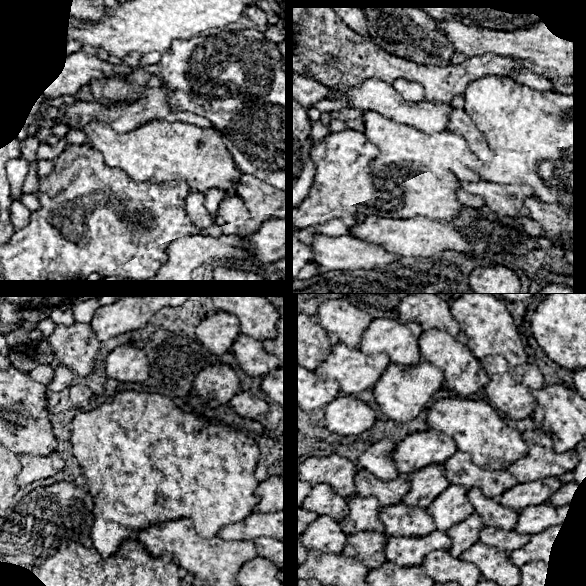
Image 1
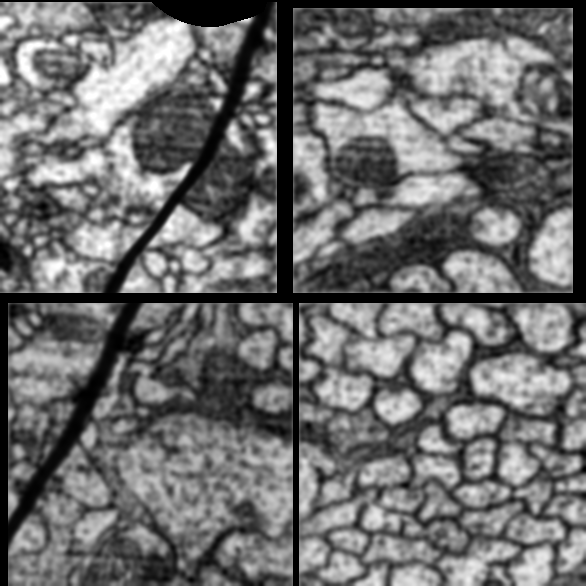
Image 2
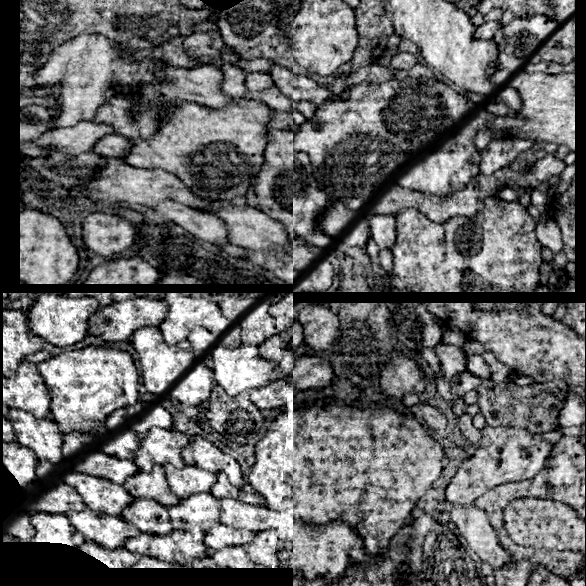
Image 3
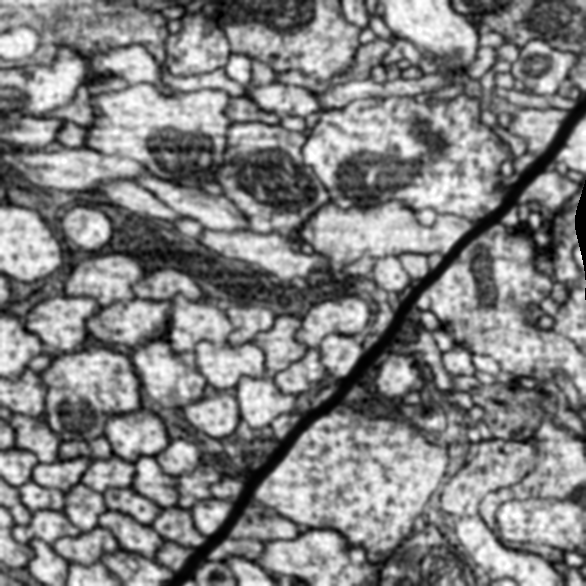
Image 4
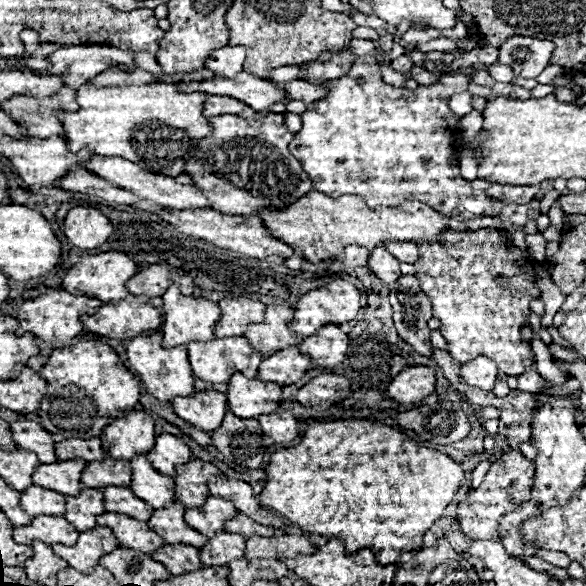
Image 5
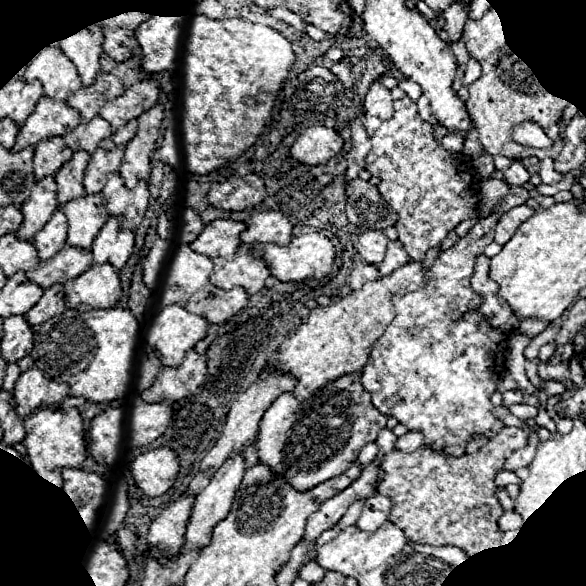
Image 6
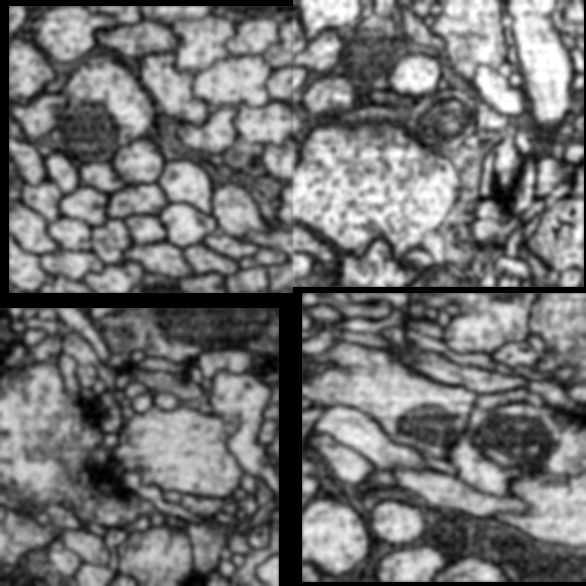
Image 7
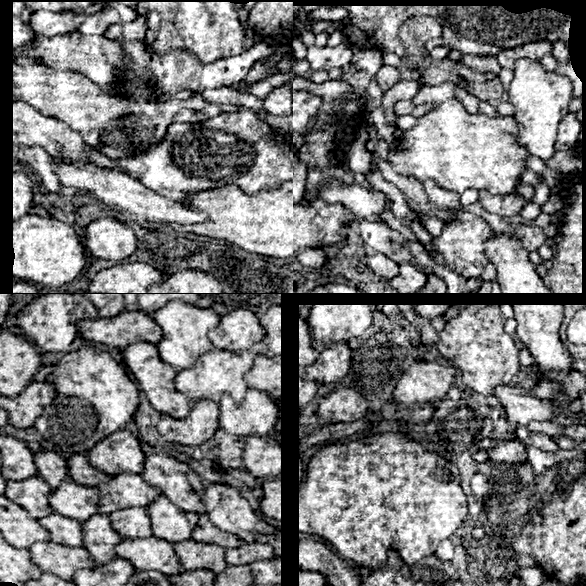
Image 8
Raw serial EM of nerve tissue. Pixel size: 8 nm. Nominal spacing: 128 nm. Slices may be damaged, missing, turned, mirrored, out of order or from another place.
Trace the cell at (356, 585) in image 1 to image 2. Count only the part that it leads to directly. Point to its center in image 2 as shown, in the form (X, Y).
(386, 548)

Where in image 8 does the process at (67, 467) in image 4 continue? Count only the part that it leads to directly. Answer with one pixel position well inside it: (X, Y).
(79, 502)

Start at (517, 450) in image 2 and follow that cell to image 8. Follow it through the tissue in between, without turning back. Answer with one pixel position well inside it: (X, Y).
(127, 490)

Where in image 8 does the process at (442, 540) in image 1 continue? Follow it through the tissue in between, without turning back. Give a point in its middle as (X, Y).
(154, 553)

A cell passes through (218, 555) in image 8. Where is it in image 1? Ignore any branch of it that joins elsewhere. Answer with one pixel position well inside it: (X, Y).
(363, 518)

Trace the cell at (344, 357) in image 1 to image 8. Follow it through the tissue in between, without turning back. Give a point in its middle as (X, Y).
(220, 372)

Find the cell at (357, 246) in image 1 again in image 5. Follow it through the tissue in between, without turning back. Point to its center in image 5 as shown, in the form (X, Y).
(77, 182)

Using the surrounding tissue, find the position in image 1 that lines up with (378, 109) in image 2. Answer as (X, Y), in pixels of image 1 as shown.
(444, 138)

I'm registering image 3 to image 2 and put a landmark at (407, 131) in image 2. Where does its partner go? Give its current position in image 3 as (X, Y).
(191, 135)

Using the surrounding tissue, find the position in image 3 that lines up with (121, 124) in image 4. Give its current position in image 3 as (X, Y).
(141, 132)

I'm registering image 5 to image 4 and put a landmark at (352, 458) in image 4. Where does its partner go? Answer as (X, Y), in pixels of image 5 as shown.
(361, 466)

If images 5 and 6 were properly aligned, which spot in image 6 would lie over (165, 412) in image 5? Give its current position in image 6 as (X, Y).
(141, 290)

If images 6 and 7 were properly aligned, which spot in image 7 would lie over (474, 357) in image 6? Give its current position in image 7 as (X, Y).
(87, 427)

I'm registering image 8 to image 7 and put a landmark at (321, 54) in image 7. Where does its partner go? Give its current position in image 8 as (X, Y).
(329, 365)

